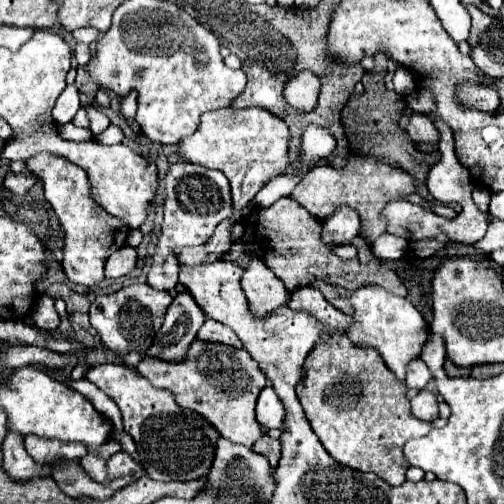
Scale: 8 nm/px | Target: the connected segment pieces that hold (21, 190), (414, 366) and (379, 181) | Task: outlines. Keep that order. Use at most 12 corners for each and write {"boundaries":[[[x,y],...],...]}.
{"boundaries":[[[30,172],[4,178],[4,186],[14,194],[26,194],[38,178]],[[420,358],[406,372],[408,388],[426,388],[432,374]],[[376,158],[312,168],[290,198],[318,220],[346,204],[360,234],[386,228],[386,202],[410,196],[410,174]]]}

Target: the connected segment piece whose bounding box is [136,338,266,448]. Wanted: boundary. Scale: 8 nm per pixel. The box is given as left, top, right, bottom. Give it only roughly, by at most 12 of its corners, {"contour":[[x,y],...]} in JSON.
{"contour":[[196,338],[136,370],[252,448],[266,376],[244,348]]}

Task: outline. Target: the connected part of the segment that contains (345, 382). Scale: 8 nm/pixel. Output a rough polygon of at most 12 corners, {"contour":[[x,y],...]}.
{"contour":[[312,286],[288,308],[326,324],[296,388],[330,456],[390,486],[432,430],[352,316]]}

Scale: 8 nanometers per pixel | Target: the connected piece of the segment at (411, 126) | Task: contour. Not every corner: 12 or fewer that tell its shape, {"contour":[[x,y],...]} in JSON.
{"contour":[[412,114],[406,132],[414,142],[440,138],[434,122]]}

